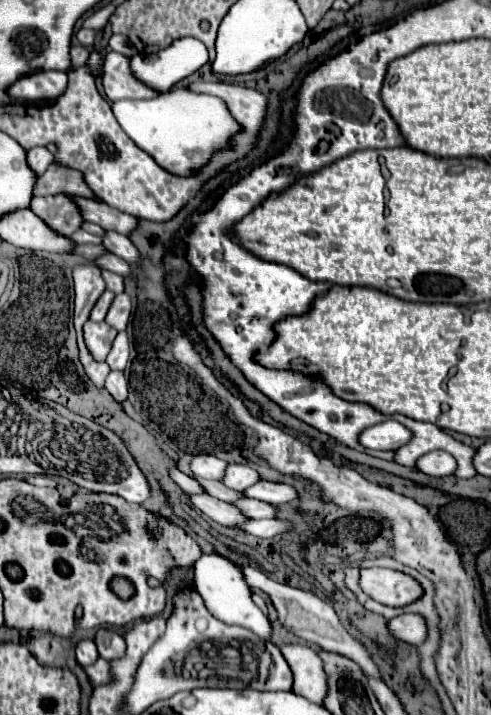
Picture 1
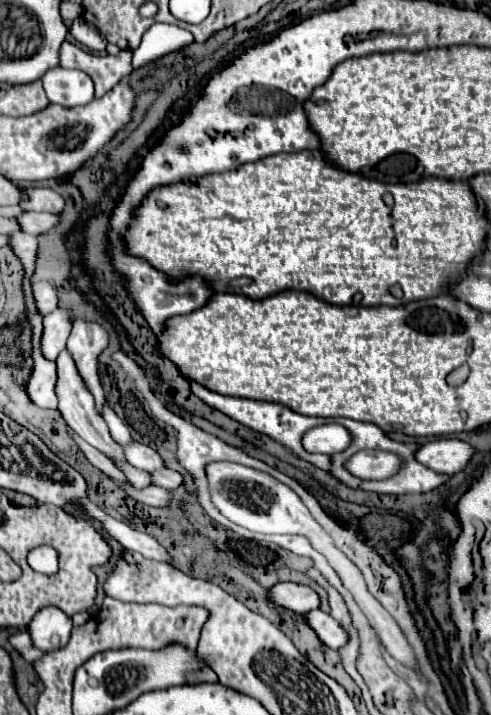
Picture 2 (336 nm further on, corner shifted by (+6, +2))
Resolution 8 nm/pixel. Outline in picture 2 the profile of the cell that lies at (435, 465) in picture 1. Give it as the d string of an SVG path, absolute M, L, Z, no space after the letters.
M378 450L356 452L344 464L344 468L360 480L384 480L390 474L398 472L398 466L400 466L398 456L390 452L378 452Z

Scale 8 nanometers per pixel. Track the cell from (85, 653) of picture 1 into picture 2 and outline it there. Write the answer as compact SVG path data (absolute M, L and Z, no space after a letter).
M46 606L38 610L38 614L28 624L28 634L32 640L32 646L50 652L64 648L72 630L72 620L56 606Z

